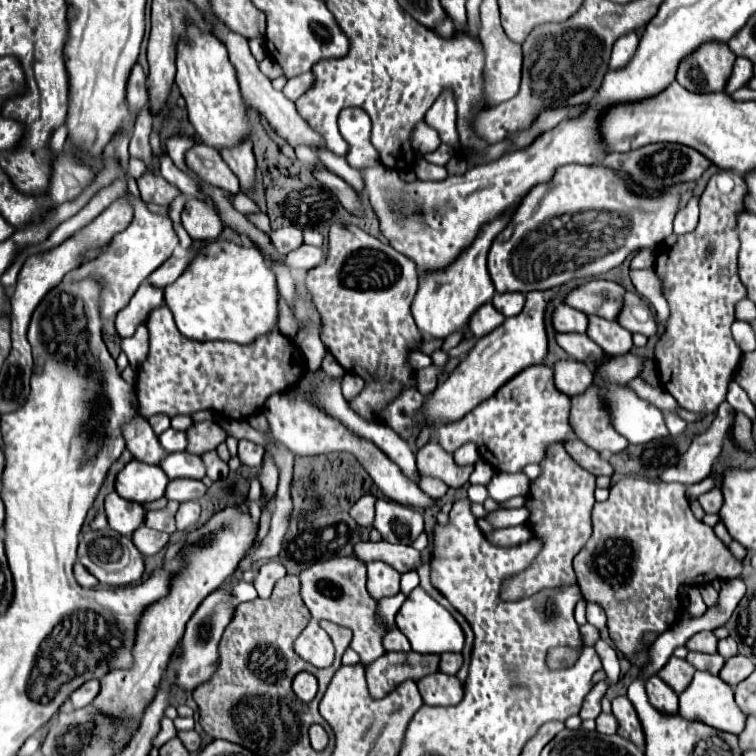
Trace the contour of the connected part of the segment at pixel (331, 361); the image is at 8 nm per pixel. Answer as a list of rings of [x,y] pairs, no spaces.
[[[327,353],[325,355],[325,359],[323,359],[323,367],[321,367],[329,377],[333,377],[333,379],[341,379],[343,375],[345,375],[345,371],[343,371],[343,367],[335,361],[335,357],[331,355],[331,353]]]

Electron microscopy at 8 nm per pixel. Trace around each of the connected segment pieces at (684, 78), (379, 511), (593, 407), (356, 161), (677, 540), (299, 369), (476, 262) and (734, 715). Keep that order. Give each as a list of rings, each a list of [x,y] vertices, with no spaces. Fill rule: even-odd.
[[[703,43],[677,67],[677,83],[695,93],[723,91],[733,69],[735,55],[727,43]]]
[[[379,499],[375,503],[373,527],[389,543],[411,545],[419,537],[419,533],[423,533],[423,515],[413,507]]]
[[[595,385],[589,387],[589,391],[571,397],[569,425],[583,443],[599,453],[619,453],[629,445],[627,439],[611,427],[609,415],[605,413],[605,407],[601,407],[599,389]]]
[[[357,107],[343,109],[338,117],[338,127],[343,139],[349,143],[347,163],[355,169],[367,169],[379,165],[379,153],[371,147],[371,119]]]
[[[625,477],[611,485],[609,499],[595,503],[591,511],[593,533],[585,547],[575,555],[573,569],[577,575],[577,585],[585,601],[593,601],[603,607],[607,613],[609,637],[625,657],[641,667],[647,661],[647,649],[643,649],[645,631],[667,631],[679,611],[679,587],[681,585],[707,585],[715,579],[733,579],[743,571],[743,563],[737,561],[721,539],[713,533],[709,525],[697,521],[685,499],[685,487],[679,483],[661,483],[661,481],[643,481],[635,477]],[[593,577],[601,583],[593,583]]]
[[[165,303],[151,311],[147,329],[151,347],[147,359],[139,367],[139,379],[135,385],[137,409],[145,419],[157,413],[175,417],[209,409],[217,415],[243,421],[263,409],[273,393],[293,389],[307,371],[301,351],[289,337],[281,335],[279,329],[273,329],[271,335],[257,337],[249,345],[229,341],[193,341],[177,331],[173,315]]]
[[[513,207],[513,211],[505,211],[505,215],[501,215],[501,219],[493,219],[493,223],[489,223],[489,227],[485,227],[485,231],[481,231],[481,235],[477,235],[477,239],[473,241],[473,247],[469,247],[469,251],[461,251],[461,255],[457,257],[457,263],[453,263],[453,267],[445,267],[445,271],[433,271],[429,275],[419,277],[419,289],[415,293],[411,311],[413,311],[415,323],[421,329],[423,337],[445,339],[447,335],[451,335],[455,331],[465,331],[469,317],[483,303],[493,299],[495,287],[493,287],[489,271],[487,271],[487,253],[489,253],[493,239],[507,227],[511,215],[515,215],[515,209],[517,207]]]
[[[697,671],[693,675],[693,681],[689,683],[689,687],[679,695],[679,715],[683,719],[703,721],[705,725],[709,725],[713,729],[721,729],[721,731],[735,733],[735,735],[739,735],[739,731],[743,731],[745,719],[747,719],[735,703],[733,689],[725,681],[721,681],[721,677],[709,675],[705,671]]]

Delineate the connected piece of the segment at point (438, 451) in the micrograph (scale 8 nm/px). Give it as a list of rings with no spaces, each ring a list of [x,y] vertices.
[[[429,441],[417,451],[417,469],[421,475],[431,475],[441,479],[449,487],[461,487],[469,481],[473,467],[457,467],[453,455],[445,453],[435,441]]]

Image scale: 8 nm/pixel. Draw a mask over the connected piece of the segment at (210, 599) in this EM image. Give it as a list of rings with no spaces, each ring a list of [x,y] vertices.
[[[231,577],[229,585],[221,585],[221,589],[207,595],[187,623],[185,635],[181,639],[181,655],[177,655],[177,659],[171,659],[171,663],[167,667],[167,673],[165,673],[165,679],[169,679],[171,685],[175,685],[183,691],[195,691],[197,685],[207,683],[219,667],[217,647],[219,647],[221,635],[227,627],[225,619],[229,621],[235,615],[235,609],[237,609],[239,603],[253,601],[255,597],[257,597],[255,587],[251,583],[245,583],[243,579],[237,579],[237,577]]]

